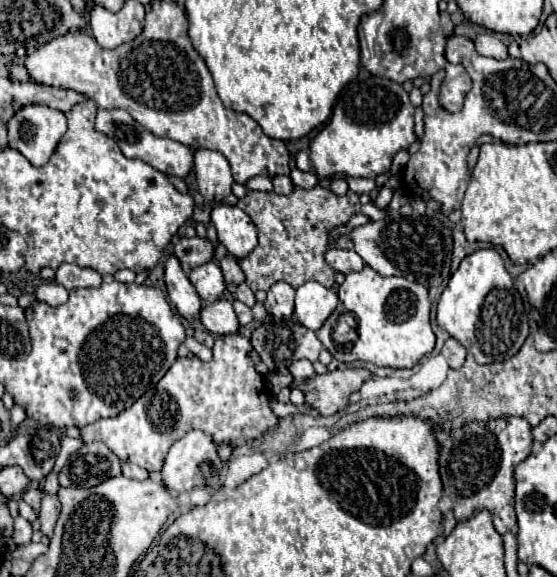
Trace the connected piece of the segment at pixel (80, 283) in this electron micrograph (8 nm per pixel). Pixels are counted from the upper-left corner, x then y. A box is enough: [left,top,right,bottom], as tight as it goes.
[55,263,103,291]

